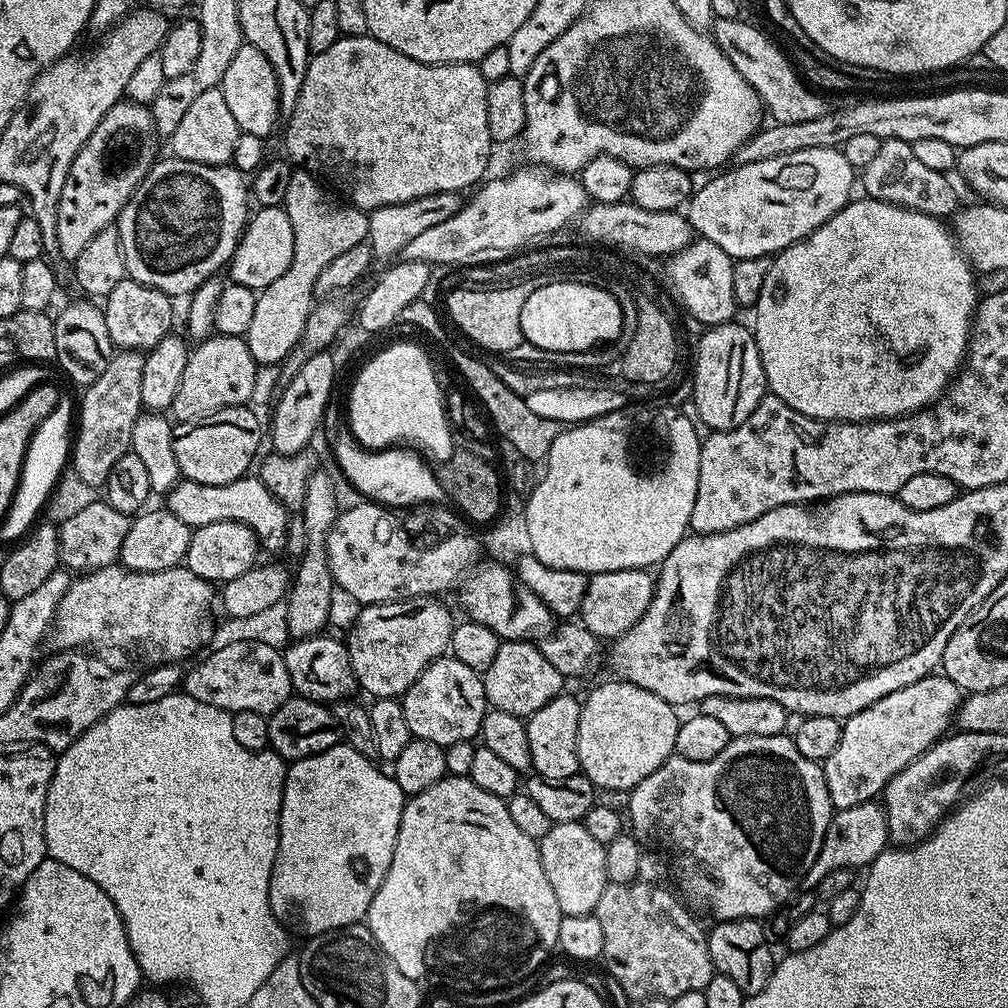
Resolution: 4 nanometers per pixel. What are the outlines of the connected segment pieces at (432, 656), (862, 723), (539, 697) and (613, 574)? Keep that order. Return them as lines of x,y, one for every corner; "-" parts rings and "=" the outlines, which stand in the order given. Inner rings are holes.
419,596
413,600
370,604
359,609
356,625
352,628
352,637
347,637
346,643
357,685
361,689
365,688
370,694
369,697
403,697
404,692
410,690
410,686
414,686
414,682
420,677
422,670
426,670
426,666
430,666
449,651
454,619
452,620
451,614
448,613
447,606
439,604
440,602
439,599
431,596
=
933,674
923,676
910,686
902,686
902,690
894,690
894,694
886,694
858,714
847,717
840,729
840,741
834,754
830,754
822,764
833,809
849,808
867,800
876,800
883,793
885,786
892,781
894,774
917,760
936,741
945,739
946,733
953,727
961,699
962,690
949,676
=
505,640
500,643
498,655
482,675
489,705
521,718
532,716
534,710
542,710
546,702
565,691
566,678
558,674
550,662
546,662
535,643
527,640
=
627,568
626,570
610,570
609,572
594,572
588,576
586,594
582,594
582,606
578,613
579,623
590,630
590,634
600,637
601,641
617,640
626,630
630,630
646,614
646,606
650,606
652,595
656,589
656,582
651,571
643,568

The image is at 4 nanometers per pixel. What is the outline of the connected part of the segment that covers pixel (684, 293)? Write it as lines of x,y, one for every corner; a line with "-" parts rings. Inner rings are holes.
703,238
693,239
681,252
675,252
667,261
666,268
673,274
676,296
684,303
684,308
704,326
727,324
738,312
734,296
734,261
714,242

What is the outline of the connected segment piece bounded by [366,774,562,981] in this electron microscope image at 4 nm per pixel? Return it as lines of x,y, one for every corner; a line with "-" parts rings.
448,774
443,780
430,786
430,790
422,790
405,803
404,813
398,826
398,838
394,842
394,858
390,858
390,870
386,870
386,878
382,878
382,886
378,886
378,890
374,894
374,902
370,902
366,926
372,937
378,942
380,949
390,958
390,962
394,962
394,966
398,966
398,970
402,970
402,974
406,974
406,978
416,981
420,976
420,952
424,952
424,940
428,940
428,936
436,936
436,932
440,932
440,928
448,928
448,924
452,924
452,920
460,920
460,916
464,916
464,912
468,912
468,908
476,908
476,904
508,904
508,908
520,908
520,912
528,912
528,916
532,916
532,924
536,924
536,928
540,928
540,936
544,936
544,940
548,940
551,948
557,947
558,926
562,913
558,906
558,898
554,898
550,878
546,878
546,870
542,870
539,843
526,834
522,834
522,830
518,830
514,818
510,818
507,803
501,797
486,794
486,790
482,790
482,786
478,786
467,776

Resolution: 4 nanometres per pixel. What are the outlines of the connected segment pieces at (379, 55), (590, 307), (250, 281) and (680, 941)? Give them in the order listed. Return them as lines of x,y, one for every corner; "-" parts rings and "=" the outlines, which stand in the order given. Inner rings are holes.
341,35
340,40
334,42
334,46
330,46
330,50
322,50
309,59
306,82
302,82
302,94
298,94
298,102
294,106
291,116
286,120
288,129
284,132
284,148
288,151
287,159
297,169
310,172
321,181
327,182
348,203
365,210
394,206
418,198
437,196
443,192
463,193
464,188
475,189
485,179
484,171
487,170
488,159
491,158
492,151
494,151
490,129
486,127
486,90
488,86
489,84
482,78
479,67
475,63
423,64
414,58
406,58
406,54
386,46
386,42
375,40
373,36
=
548,280
547,286
535,291
526,300
523,313
528,317
530,327
534,333
536,346
552,346
553,344
584,344
590,345
594,339
604,336
611,342
621,338
615,334
616,330
622,332
625,328
619,320
620,312
614,310
613,296
606,298
598,294
599,283
583,283
572,281
=
257,207
248,217
244,233
232,255
226,272
229,272
231,283
257,290
270,286
281,274
292,265
294,258
294,230
290,226
290,218
284,213
283,207
=
656,882
608,884
602,890
602,898
598,898
594,913
602,925
602,964
608,967
607,975
616,979
617,986
632,1002
646,998
666,998
674,1001
682,994
703,992
714,974
706,928
688,913
689,905
684,905
675,891
667,892
666,889
659,888
660,886

